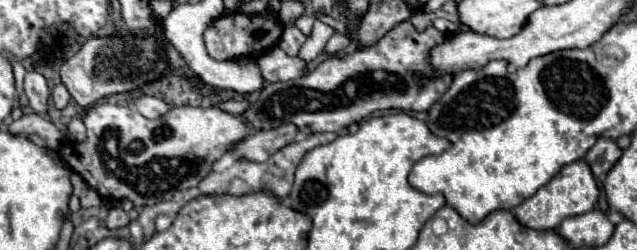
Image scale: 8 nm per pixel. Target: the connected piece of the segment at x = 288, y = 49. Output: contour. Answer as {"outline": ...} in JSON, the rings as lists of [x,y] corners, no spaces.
{"outline":[[[296,27],[284,29],[284,51],[290,56],[298,55],[301,45],[306,41],[306,36]]]}

